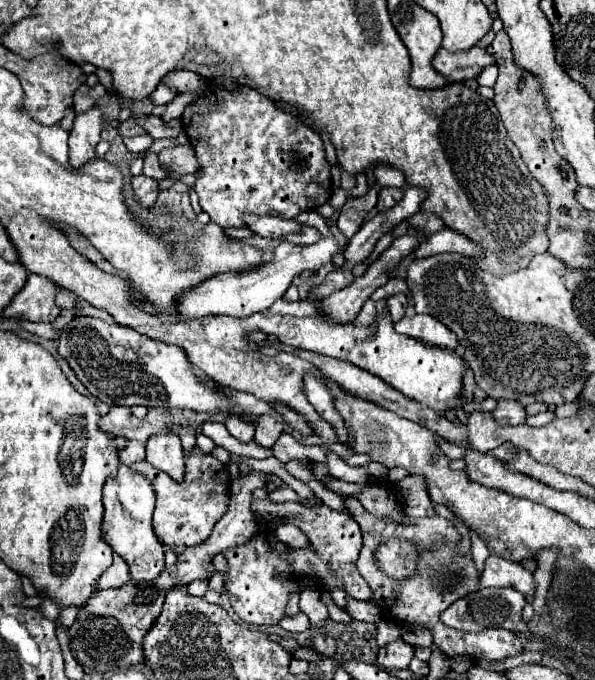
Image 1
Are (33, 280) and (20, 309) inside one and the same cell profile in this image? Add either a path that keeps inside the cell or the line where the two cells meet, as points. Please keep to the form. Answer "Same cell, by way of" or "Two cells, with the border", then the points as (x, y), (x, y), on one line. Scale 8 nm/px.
Same cell, by way of (19, 306)

